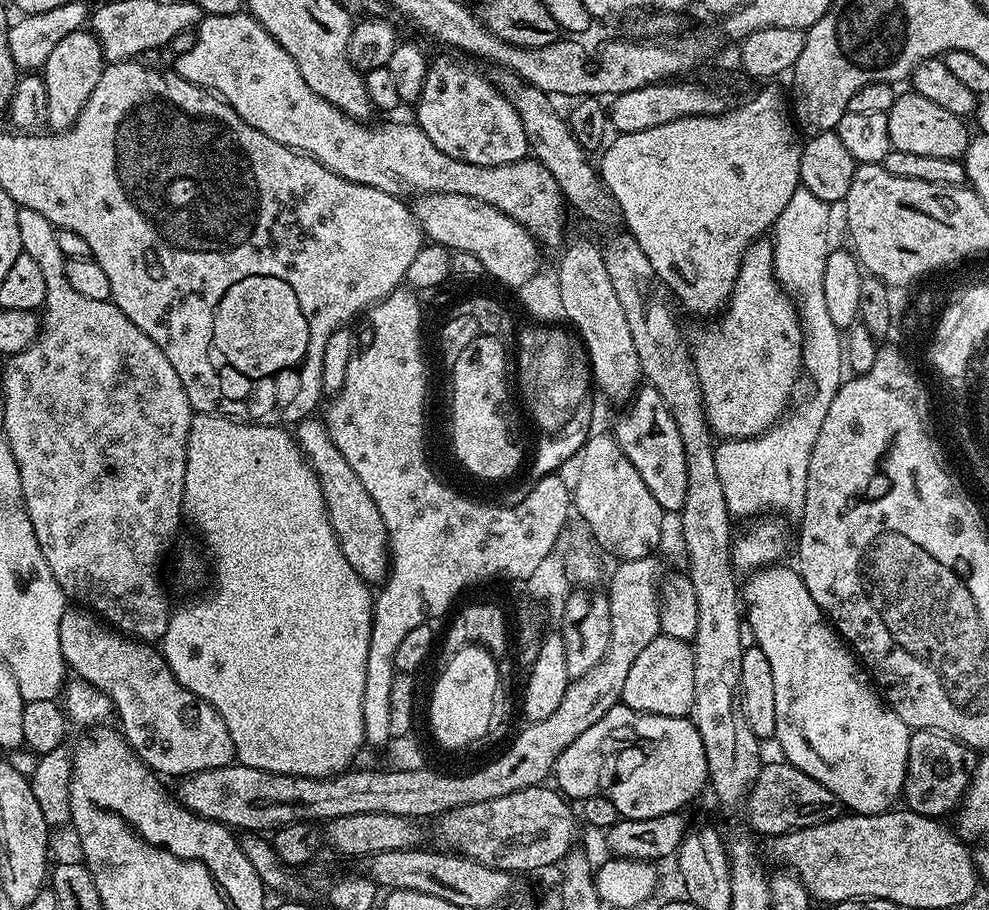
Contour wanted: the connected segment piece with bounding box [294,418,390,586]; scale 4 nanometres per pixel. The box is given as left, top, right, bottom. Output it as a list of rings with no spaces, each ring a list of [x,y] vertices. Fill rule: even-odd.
[[[305,418],[299,421],[294,428],[294,439],[304,451],[309,466],[316,472],[324,499],[324,510],[328,514],[328,521],[334,530],[338,546],[342,554],[346,554],[346,562],[354,566],[354,570],[363,578],[365,584],[383,585],[390,571],[388,531],[386,522],[382,522],[382,514],[378,514],[378,506],[374,506],[374,498],[366,494],[366,486],[362,486],[358,474],[354,474],[350,462],[342,458],[342,450],[334,446],[323,419]]]

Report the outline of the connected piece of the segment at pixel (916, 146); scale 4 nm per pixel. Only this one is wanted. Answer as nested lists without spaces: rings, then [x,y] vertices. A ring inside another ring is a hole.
[[[911,90],[901,91],[887,114],[890,142],[897,152],[922,154],[922,158],[960,160],[968,149],[970,131],[964,125],[967,123],[961,117],[950,114],[950,110],[942,110],[942,106],[930,102],[930,98],[922,98],[922,94]]]

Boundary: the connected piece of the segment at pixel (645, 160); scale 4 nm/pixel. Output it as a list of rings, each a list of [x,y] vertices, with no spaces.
[[[772,86],[761,87],[764,89],[753,100],[746,101],[741,108],[733,107],[723,116],[687,116],[686,118],[678,118],[674,122],[666,122],[662,126],[654,126],[650,130],[638,130],[637,132],[625,132],[617,135],[615,137],[617,140],[612,145],[609,143],[603,149],[605,152],[600,164],[598,160],[598,175],[608,187],[609,194],[615,198],[616,204],[620,207],[623,227],[638,242],[638,246],[642,246],[642,254],[646,254],[646,258],[650,258],[650,266],[654,266],[656,279],[675,299],[676,296],[680,299],[680,304],[686,311],[700,316],[696,318],[715,317],[727,305],[730,294],[734,290],[734,282],[738,278],[738,270],[742,266],[742,258],[746,254],[746,250],[755,240],[761,239],[767,233],[764,232],[767,228],[769,231],[775,225],[778,214],[782,214],[782,210],[786,210],[786,202],[790,202],[794,190],[801,187],[800,149],[802,140],[801,137],[796,137],[798,128],[793,117],[785,111],[785,93],[783,96],[778,89],[768,87]]]

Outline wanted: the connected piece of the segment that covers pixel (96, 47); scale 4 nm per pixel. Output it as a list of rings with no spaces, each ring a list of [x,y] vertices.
[[[85,29],[75,31],[74,34],[66,35],[58,45],[54,46],[53,53],[47,58],[42,69],[47,90],[47,123],[53,127],[51,129],[64,131],[75,124],[82,106],[89,100],[94,86],[98,84],[103,69],[101,46],[91,31]]]

